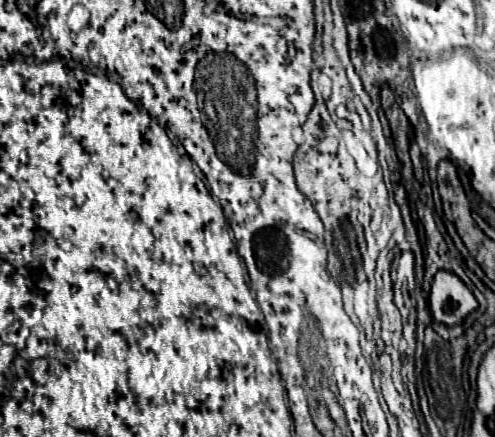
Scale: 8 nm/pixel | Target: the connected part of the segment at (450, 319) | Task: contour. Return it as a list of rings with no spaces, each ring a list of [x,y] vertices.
[[[440,270],[436,274],[430,292],[430,312],[436,322],[456,326],[476,308],[478,302],[474,294],[454,272]]]

